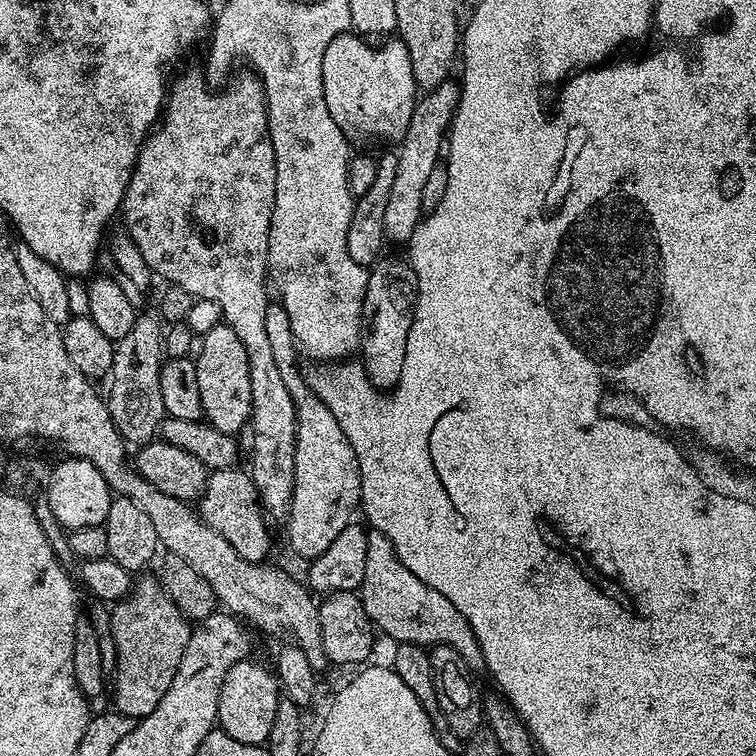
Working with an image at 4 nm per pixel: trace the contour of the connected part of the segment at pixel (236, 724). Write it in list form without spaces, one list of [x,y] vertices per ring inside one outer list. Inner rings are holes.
[[[251,659],[240,660],[226,674],[218,698],[218,728],[239,742],[267,745],[270,726],[274,726],[274,710],[282,698],[280,685],[273,673]]]

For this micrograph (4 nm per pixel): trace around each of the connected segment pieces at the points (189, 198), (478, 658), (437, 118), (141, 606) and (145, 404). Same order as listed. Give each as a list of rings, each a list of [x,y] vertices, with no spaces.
[[[245,70],[241,76],[234,76],[227,81],[226,86],[219,90],[213,90],[199,71],[184,72],[173,84],[171,81],[170,91],[167,93],[166,103],[162,109],[162,123],[149,132],[147,140],[140,148],[134,166],[134,174],[128,183],[122,205],[122,217],[124,216],[122,228],[133,239],[134,245],[138,246],[139,253],[145,258],[146,265],[153,274],[159,279],[161,276],[162,279],[168,280],[164,282],[169,285],[186,290],[195,299],[209,300],[218,305],[223,323],[230,325],[234,334],[238,334],[242,346],[246,346],[250,378],[252,379],[252,419],[250,421],[252,468],[250,467],[250,475],[260,495],[260,503],[263,504],[265,513],[269,517],[280,515],[283,517],[292,505],[292,491],[295,488],[296,410],[293,398],[282,384],[282,377],[278,374],[278,368],[274,364],[273,351],[270,350],[270,341],[266,336],[266,306],[270,301],[270,288],[266,283],[269,279],[268,243],[270,242],[270,222],[274,214],[276,159],[274,158],[274,146],[268,137],[268,104],[264,101],[264,87],[260,77],[248,70]]]
[[[375,530],[368,534],[366,574],[364,583],[358,589],[358,595],[369,620],[379,631],[381,628],[392,642],[421,646],[445,644],[462,654],[469,669],[484,668],[484,655],[470,630],[470,622],[462,618],[450,598],[442,598],[438,590],[427,588],[421,580],[414,578],[414,574],[410,574],[410,570],[402,566],[394,546],[390,546],[390,538]]]
[[[449,78],[438,87],[423,93],[416,103],[414,112],[410,116],[410,126],[407,127],[406,134],[398,144],[400,148],[396,156],[398,172],[394,174],[394,183],[390,188],[390,202],[386,202],[383,232],[389,243],[396,242],[400,246],[408,243],[423,219],[422,197],[425,183],[432,170],[440,164],[447,133],[451,129],[459,101],[459,83]]]
[[[149,578],[137,579],[132,591],[124,599],[115,601],[110,612],[110,627],[116,647],[116,670],[110,680],[115,711],[133,718],[149,716],[174,682],[193,625],[160,589],[160,581]]]
[[[141,311],[136,317],[130,334],[115,341],[114,362],[110,373],[112,385],[106,391],[108,413],[129,445],[143,446],[157,439],[161,422],[166,419],[162,402],[162,321],[159,311]]]

